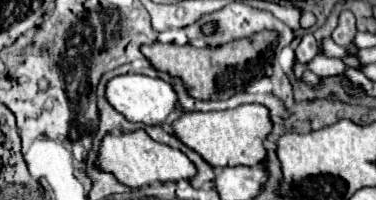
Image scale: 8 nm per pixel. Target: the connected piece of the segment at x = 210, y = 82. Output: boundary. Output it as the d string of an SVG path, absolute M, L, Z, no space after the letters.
M260 31L250 39L230 41L216 49L210 49L210 47L196 49L192 45L180 47L180 45L152 43L152 45L142 45L140 51L156 71L164 71L172 77L182 79L190 97L206 101L206 99L228 99L244 91L254 77L262 77L268 65L268 53L272 51L274 41L276 41L274 31Z

